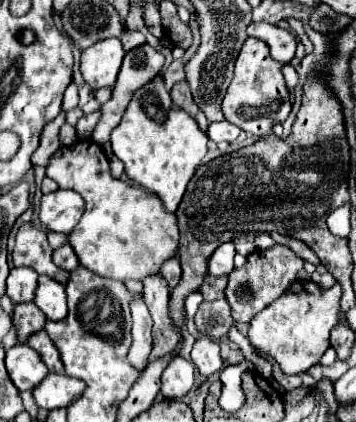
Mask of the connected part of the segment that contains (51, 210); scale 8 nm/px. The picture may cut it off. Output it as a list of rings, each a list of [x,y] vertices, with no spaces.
[[[56,190],[42,196],[40,222],[52,230],[68,234],[84,214],[84,200],[74,190]]]

